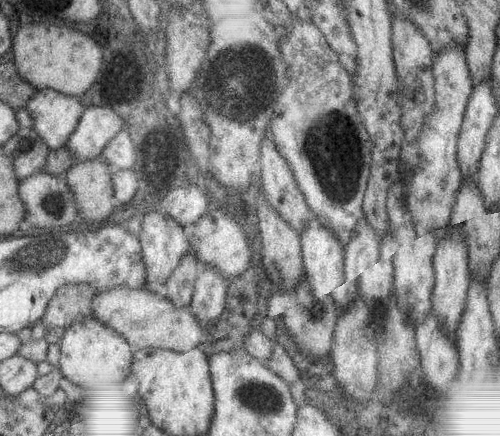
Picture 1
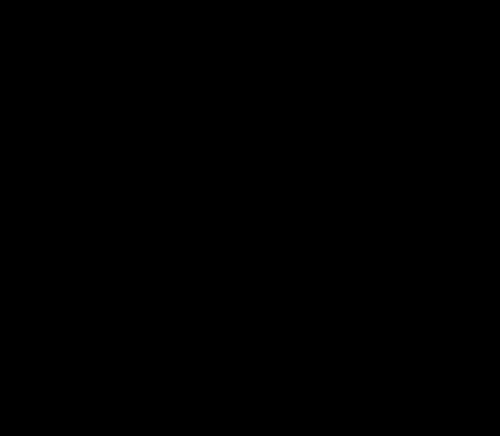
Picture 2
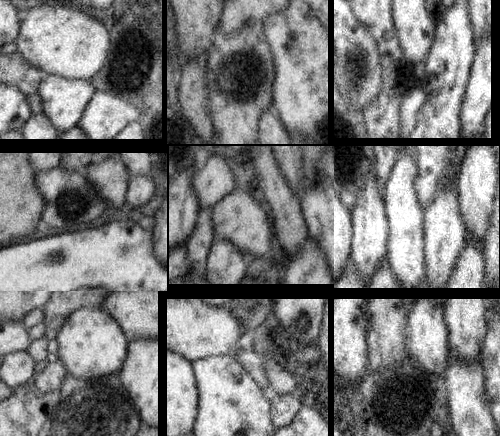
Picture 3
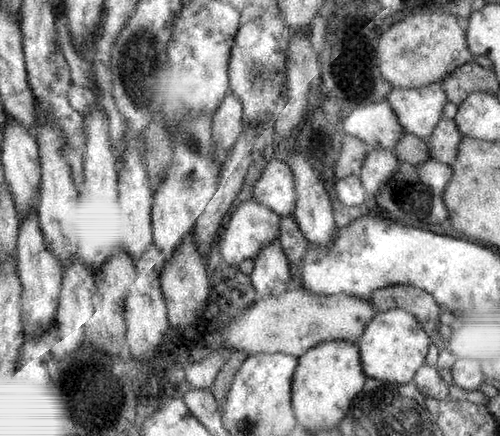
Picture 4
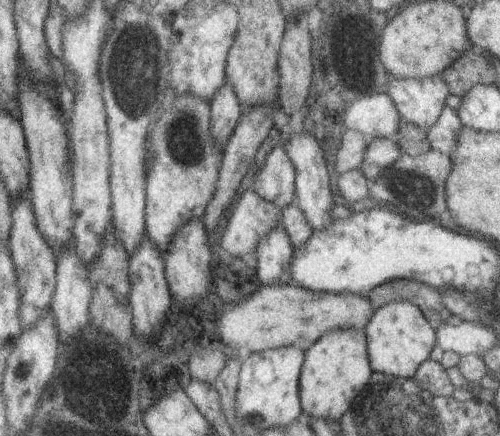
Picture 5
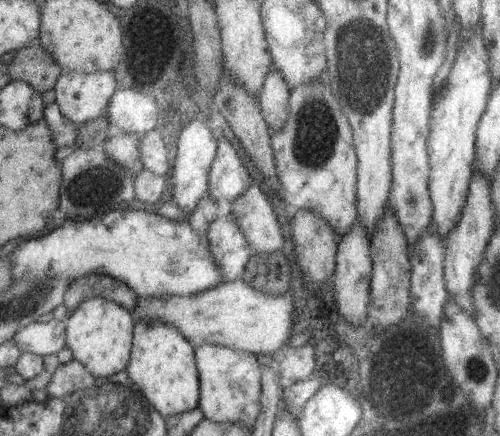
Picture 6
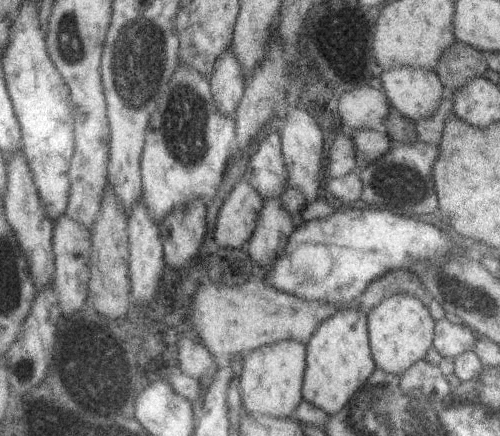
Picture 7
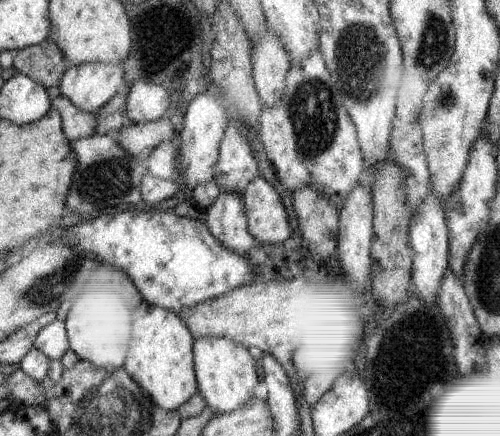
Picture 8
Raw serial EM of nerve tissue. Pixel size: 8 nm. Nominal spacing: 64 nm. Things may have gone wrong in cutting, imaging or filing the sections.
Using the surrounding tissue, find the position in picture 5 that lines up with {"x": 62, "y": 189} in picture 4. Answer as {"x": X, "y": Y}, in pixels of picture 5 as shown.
{"x": 56, "y": 194}

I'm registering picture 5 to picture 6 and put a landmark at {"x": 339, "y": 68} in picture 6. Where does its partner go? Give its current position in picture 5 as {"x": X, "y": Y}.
{"x": 160, "y": 68}

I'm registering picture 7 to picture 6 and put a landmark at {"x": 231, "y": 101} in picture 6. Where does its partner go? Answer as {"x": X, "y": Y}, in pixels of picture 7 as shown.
{"x": 268, "y": 101}

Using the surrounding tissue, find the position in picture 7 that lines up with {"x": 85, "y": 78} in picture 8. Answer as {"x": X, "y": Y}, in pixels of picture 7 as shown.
{"x": 414, "y": 78}

